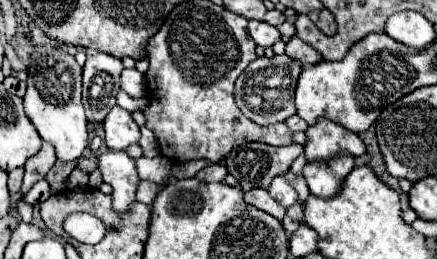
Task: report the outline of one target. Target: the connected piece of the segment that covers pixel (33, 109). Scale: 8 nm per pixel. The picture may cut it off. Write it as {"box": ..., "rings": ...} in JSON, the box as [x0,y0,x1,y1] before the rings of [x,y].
{"box":[24,39,88,161],"rings":[[[48,39],[48,43],[32,45],[24,109],[28,119],[40,133],[40,137],[56,147],[56,157],[60,161],[76,161],[88,147],[88,129],[86,129],[88,121],[84,115],[84,107],[80,103],[82,67],[76,63],[74,55],[68,53],[62,45],[60,47],[52,45],[58,43]]]}

